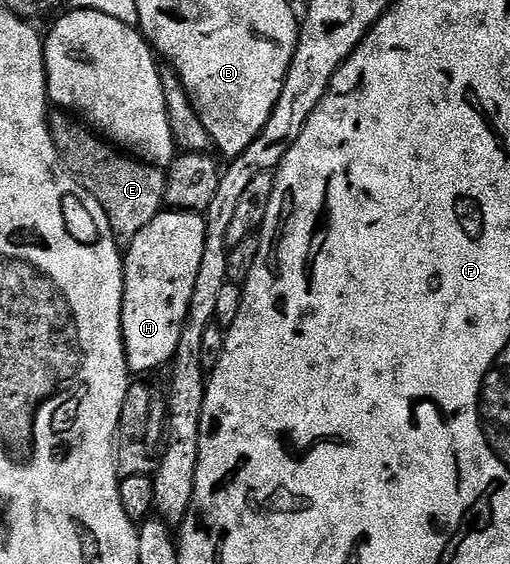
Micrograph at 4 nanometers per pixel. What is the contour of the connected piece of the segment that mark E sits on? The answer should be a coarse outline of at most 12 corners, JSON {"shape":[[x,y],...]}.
{"shape":[[63,110],[60,163],[96,199],[111,239],[134,242],[165,207],[164,172]]}

